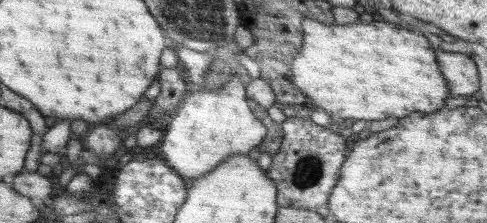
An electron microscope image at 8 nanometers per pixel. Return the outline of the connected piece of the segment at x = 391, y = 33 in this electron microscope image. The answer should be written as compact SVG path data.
M305 17L301 29L304 30L304 44L290 66L290 77L307 102L317 109L334 114L337 119L363 119L369 123L390 117L400 119L415 111L432 114L446 107L445 101L451 96L451 91L434 59L437 51L428 49L430 43L426 37L402 29L400 25L394 27L383 19L340 26L336 23L324 25L311 17Z

